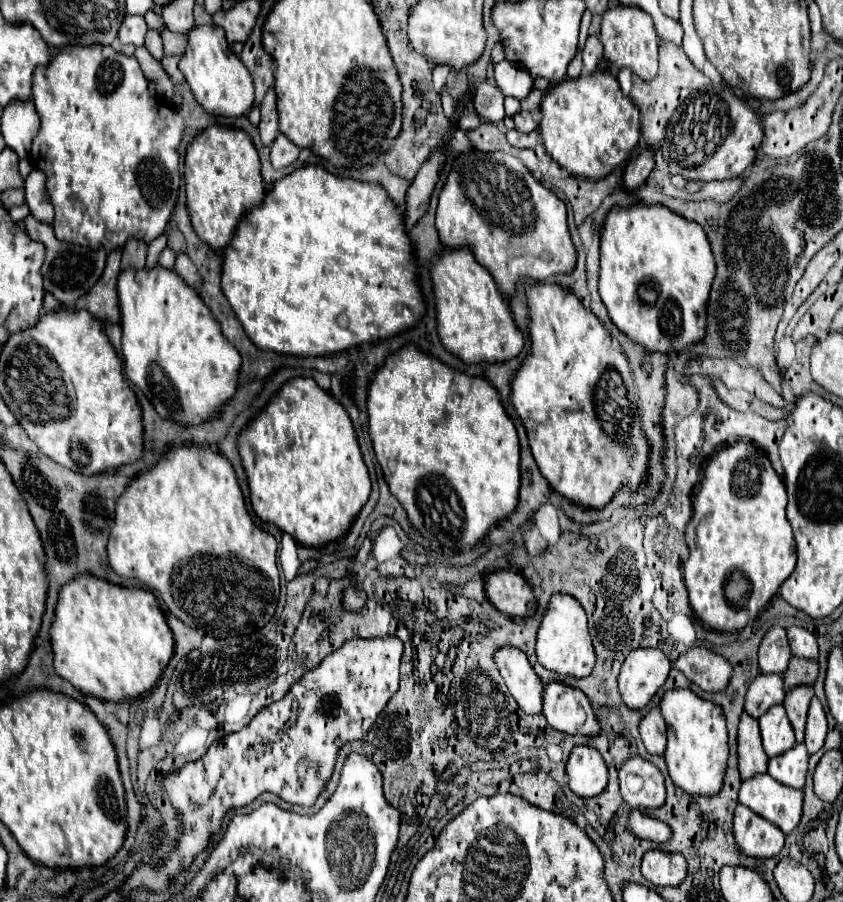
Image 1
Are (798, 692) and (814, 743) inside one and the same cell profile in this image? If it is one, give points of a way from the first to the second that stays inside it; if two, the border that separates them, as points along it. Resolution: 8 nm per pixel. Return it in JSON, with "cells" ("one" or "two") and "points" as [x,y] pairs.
{"cells":"two","points":[[804,743],[804,732],[806,727],[806,720],[808,717],[808,708],[811,699],[814,696]]}

